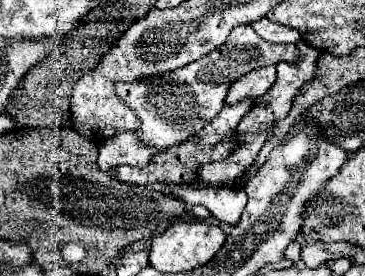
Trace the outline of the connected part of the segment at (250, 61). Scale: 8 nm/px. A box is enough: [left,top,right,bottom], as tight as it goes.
[114,25,300,151]

